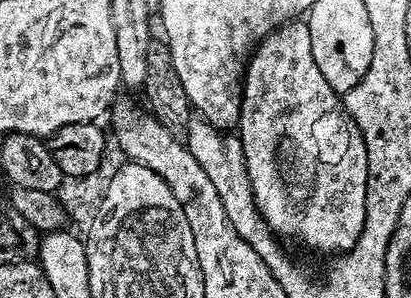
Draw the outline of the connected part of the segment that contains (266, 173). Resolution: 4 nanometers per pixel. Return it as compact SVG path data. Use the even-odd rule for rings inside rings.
M292 21L290 23L282 23L275 31L270 31L267 36L259 42L258 47L251 52L251 57L247 61L247 74L243 77L243 100L241 101L241 113L239 114L239 125L237 128L237 134L241 145L243 146L243 152L245 153L245 169L247 170L247 176L249 177L249 185L251 186L251 192L253 193L253 201L255 207L259 210L260 217L267 222L268 227L276 236L287 239L300 239L307 247L316 247L319 251L335 251L331 253L342 253L344 251L350 251L352 245L361 237L361 229L365 225L365 201L367 200L367 150L365 149L365 141L361 137L361 129L356 125L354 117L348 113L347 108L343 106L340 96L331 88L329 81L325 81L325 76L322 75L321 69L317 69L317 61L313 61L313 45L309 41L309 29L306 22Z

